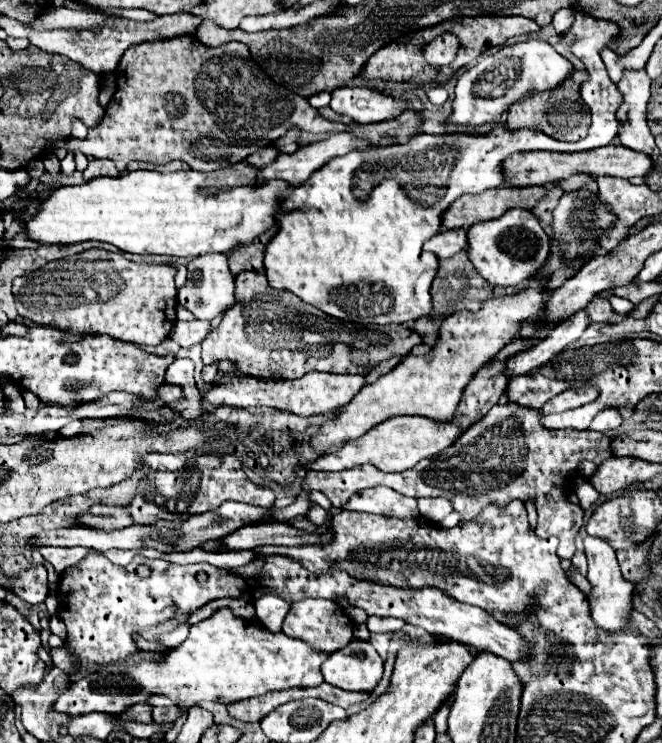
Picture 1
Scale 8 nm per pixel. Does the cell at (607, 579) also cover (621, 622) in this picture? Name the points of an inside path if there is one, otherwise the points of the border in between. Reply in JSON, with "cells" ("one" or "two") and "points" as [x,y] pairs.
{"cells":"one","points":[[615,621]]}

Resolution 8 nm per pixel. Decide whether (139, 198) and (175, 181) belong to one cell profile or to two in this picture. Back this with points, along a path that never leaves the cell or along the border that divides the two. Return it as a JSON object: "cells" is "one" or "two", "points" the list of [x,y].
{"cells":"one","points":[[157,193]]}

